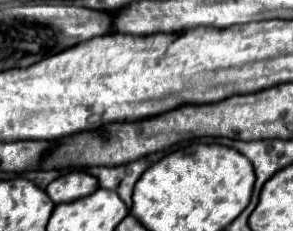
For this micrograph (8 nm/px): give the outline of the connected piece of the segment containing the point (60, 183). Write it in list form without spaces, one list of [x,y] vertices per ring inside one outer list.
[[[68,172],[52,180],[46,192],[54,204],[62,204],[62,202],[74,202],[78,198],[84,198],[92,194],[96,188],[98,188],[98,180],[94,176],[86,172]]]

